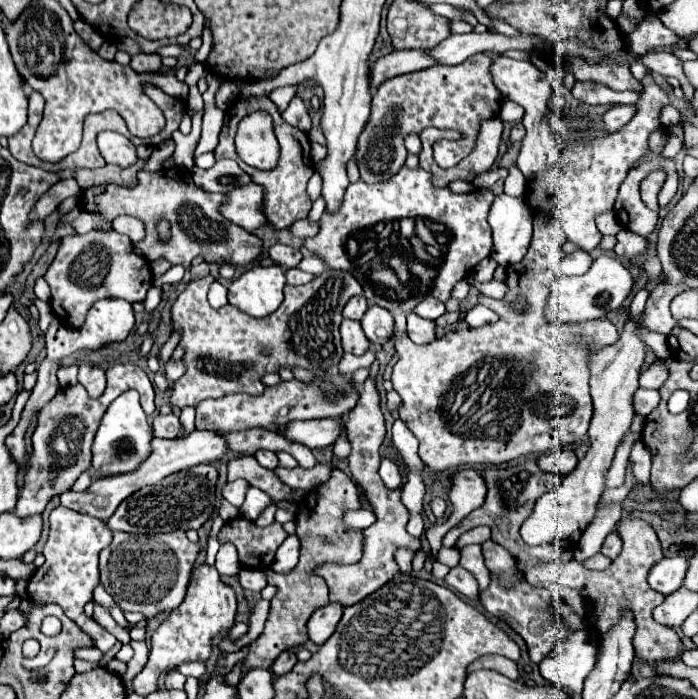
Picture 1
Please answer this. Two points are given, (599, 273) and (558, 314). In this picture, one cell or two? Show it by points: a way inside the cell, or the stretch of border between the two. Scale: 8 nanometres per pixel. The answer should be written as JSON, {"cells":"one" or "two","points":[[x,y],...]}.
{"cells":"one","points":[[567,316]]}

